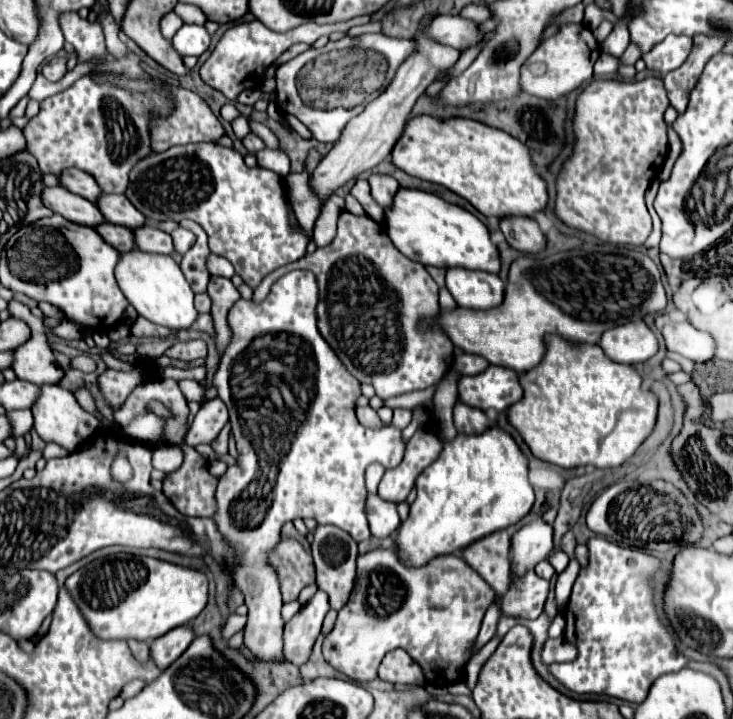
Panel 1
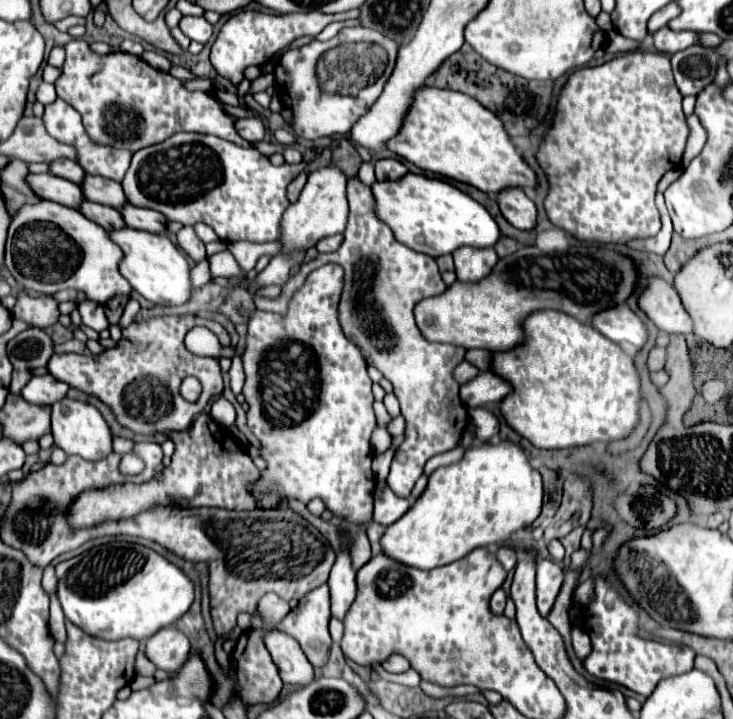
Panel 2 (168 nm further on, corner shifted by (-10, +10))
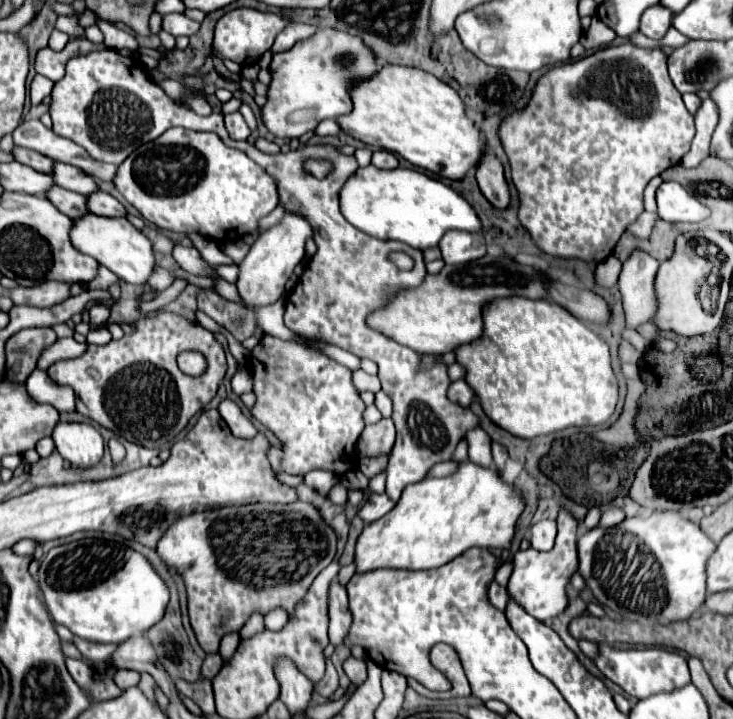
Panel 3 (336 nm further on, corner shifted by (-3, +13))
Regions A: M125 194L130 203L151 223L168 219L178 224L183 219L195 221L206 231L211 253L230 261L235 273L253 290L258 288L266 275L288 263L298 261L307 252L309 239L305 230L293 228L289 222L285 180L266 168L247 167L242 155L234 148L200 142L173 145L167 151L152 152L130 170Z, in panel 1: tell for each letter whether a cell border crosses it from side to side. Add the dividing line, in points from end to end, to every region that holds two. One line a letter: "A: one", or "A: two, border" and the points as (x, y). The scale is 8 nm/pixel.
A: one

